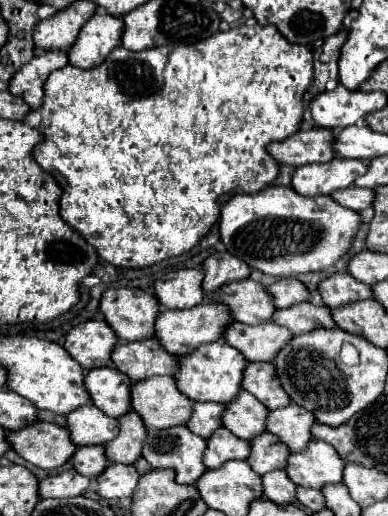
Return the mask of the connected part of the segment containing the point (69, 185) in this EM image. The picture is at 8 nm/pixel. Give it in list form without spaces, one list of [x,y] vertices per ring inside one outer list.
[[[238,25],[230,31],[220,31],[214,37],[206,41],[198,41],[194,45],[162,45],[154,47],[142,53],[128,51],[124,47],[114,49],[106,61],[94,69],[78,69],[74,65],[66,65],[64,69],[58,69],[50,73],[46,85],[44,85],[44,105],[36,111],[38,123],[34,121],[34,113],[28,113],[24,119],[34,129],[40,129],[44,135],[44,143],[36,149],[36,161],[38,165],[50,173],[56,181],[62,185],[62,197],[60,197],[60,215],[62,219],[74,227],[74,231],[82,233],[90,245],[98,249],[98,255],[116,265],[116,267],[150,267],[164,259],[178,257],[186,251],[190,251],[194,245],[198,245],[214,227],[214,223],[220,219],[220,207],[226,203],[228,195],[236,193],[260,193],[266,189],[280,173],[280,163],[268,153],[268,145],[272,141],[286,139],[300,131],[302,117],[306,113],[304,93],[314,83],[314,61],[312,51],[304,45],[294,45],[278,33],[274,25]]]

